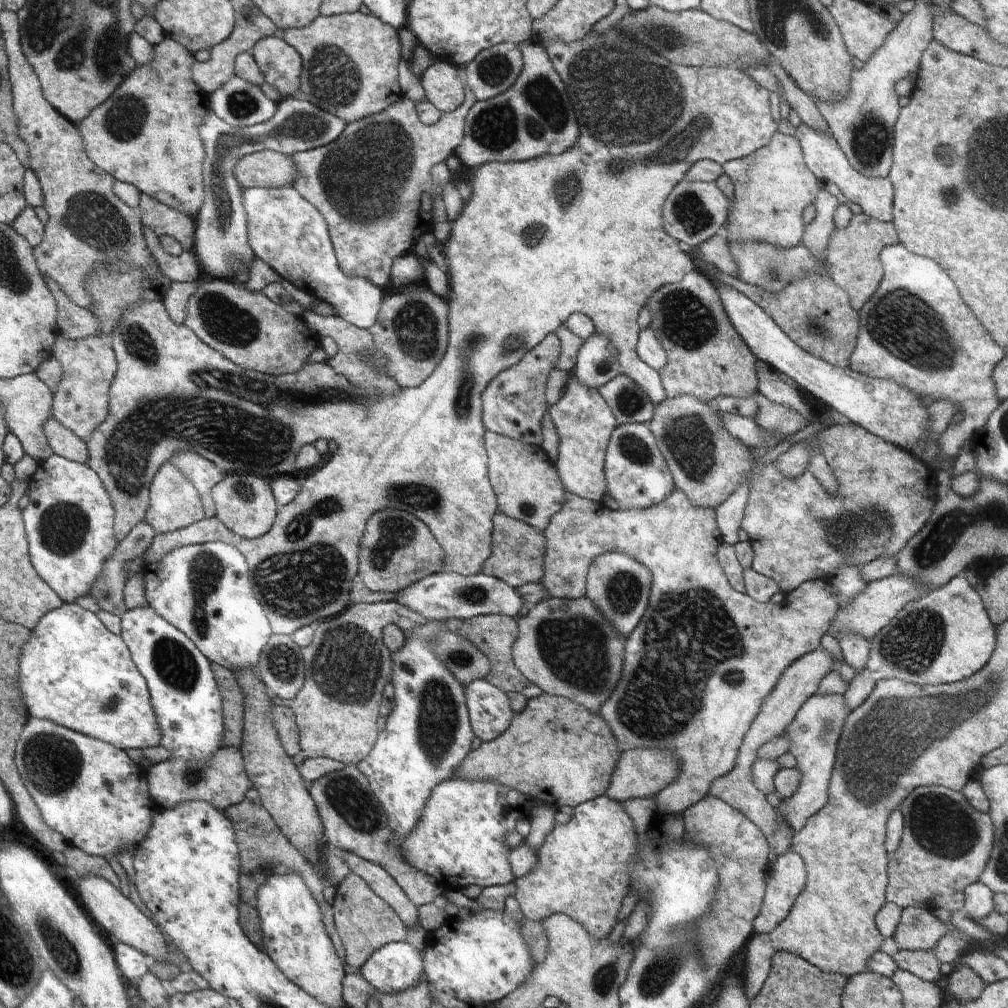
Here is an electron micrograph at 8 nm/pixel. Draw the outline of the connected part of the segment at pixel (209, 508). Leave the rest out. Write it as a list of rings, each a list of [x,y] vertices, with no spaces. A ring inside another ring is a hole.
[[[192,452],[176,454],[172,458],[172,464],[179,468],[180,472],[185,474],[185,477],[188,477],[189,481],[192,481],[192,484],[196,487],[205,510],[205,516],[216,517],[215,502],[211,495],[212,489],[226,474],[213,462],[204,460],[198,454],[192,454]]]

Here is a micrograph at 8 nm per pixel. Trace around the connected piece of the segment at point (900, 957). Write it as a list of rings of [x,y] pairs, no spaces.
[[[896,951],[891,954],[900,969],[915,974],[922,980],[937,983],[943,974],[940,973],[939,958],[932,951]]]

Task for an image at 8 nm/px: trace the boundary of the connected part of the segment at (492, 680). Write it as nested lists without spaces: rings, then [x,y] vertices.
[[[480,615],[471,619],[445,621],[443,626],[451,633],[463,636],[472,644],[476,645],[489,660],[491,672],[486,676],[486,682],[497,686],[502,692],[520,693],[528,700],[540,696],[543,691],[535,684],[532,684],[519,670],[513,661],[513,644],[519,635],[519,630],[516,621],[513,617],[506,615]]]

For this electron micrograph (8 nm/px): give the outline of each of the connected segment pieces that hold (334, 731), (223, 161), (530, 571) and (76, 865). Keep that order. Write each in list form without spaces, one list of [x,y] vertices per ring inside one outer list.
[[[394,601],[351,603],[336,617],[319,621],[314,628],[316,632],[313,634],[312,644],[301,649],[305,664],[305,681],[300,692],[288,702],[271,694],[274,705],[284,704],[292,709],[299,728],[299,745],[306,758],[328,757],[345,765],[355,765],[370,754],[379,735],[376,720],[380,716],[383,690],[393,673],[392,653],[383,641],[383,628],[386,625],[396,625],[404,631],[426,626],[427,621],[421,614]]]
[[[295,97],[283,99],[270,120],[241,129],[224,122],[214,111],[208,111],[199,128],[205,150],[203,160],[205,195],[202,208],[194,218],[195,240],[192,246],[192,252],[206,277],[234,279],[233,266],[240,263],[250,272],[250,262],[255,257],[248,244],[247,214],[242,202],[244,189],[233,173],[237,162],[246,155],[266,149],[293,155],[326,146],[342,134],[346,125],[341,118],[311,102]]]
[[[498,512],[492,517],[492,522],[491,553],[481,565],[480,573],[496,577],[515,589],[538,583],[544,574],[543,558],[547,543],[542,531]]]
[[[70,845],[63,850],[64,870],[76,876],[86,877],[96,875],[106,879],[112,886],[120,890],[120,879],[104,857],[97,857],[85,853],[81,848]]]

